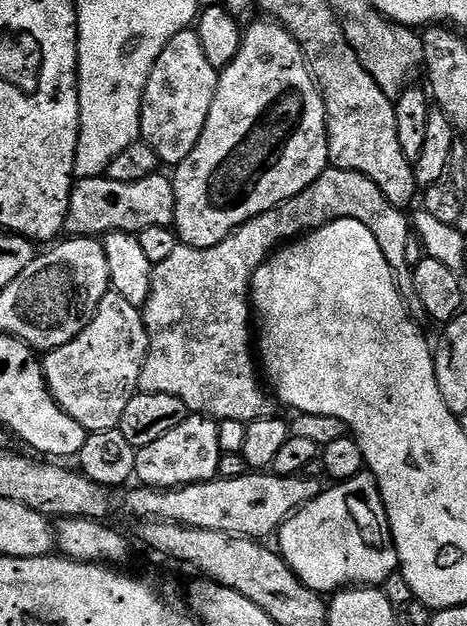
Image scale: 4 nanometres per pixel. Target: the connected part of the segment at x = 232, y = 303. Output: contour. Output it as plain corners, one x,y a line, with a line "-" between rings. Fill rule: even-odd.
330,168
323,171
310,186
303,188
299,196
255,216
249,222
244,222
238,230
228,234
219,244
211,248
177,245
175,253
168,260
163,260
163,264
153,268
151,296
143,307
149,351
141,369
140,389
146,394
179,396
179,400
187,404
189,411
214,420
243,420
248,424
257,418
270,417
274,413
274,403
259,377
255,346
251,341
253,273
282,244
288,244
311,230
318,230
320,226
325,226
329,222
354,218
359,220
359,224
367,224
367,228
371,228
371,236
379,240
379,248
383,248
383,256
387,256
387,264
393,266
393,273
397,275
397,287
402,294
413,296
415,295
413,267
407,262
411,222
407,214
405,218
405,214
406,211
402,207
390,204
387,196
383,196
381,189
371,180
367,180
367,176
359,172

